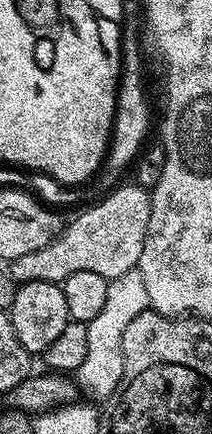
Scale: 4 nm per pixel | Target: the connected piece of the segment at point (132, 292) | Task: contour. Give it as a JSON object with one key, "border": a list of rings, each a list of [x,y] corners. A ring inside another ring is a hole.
{"border":[[[133,268],[125,275],[112,277],[108,280],[109,292],[105,298],[103,310],[98,313],[97,319],[87,322],[89,331],[89,348],[85,354],[85,363],[77,370],[77,385],[96,402],[106,402],[115,388],[121,383],[123,374],[123,340],[125,329],[137,315],[141,315],[149,307],[149,291],[145,291],[145,279],[141,279],[138,268]]]}

